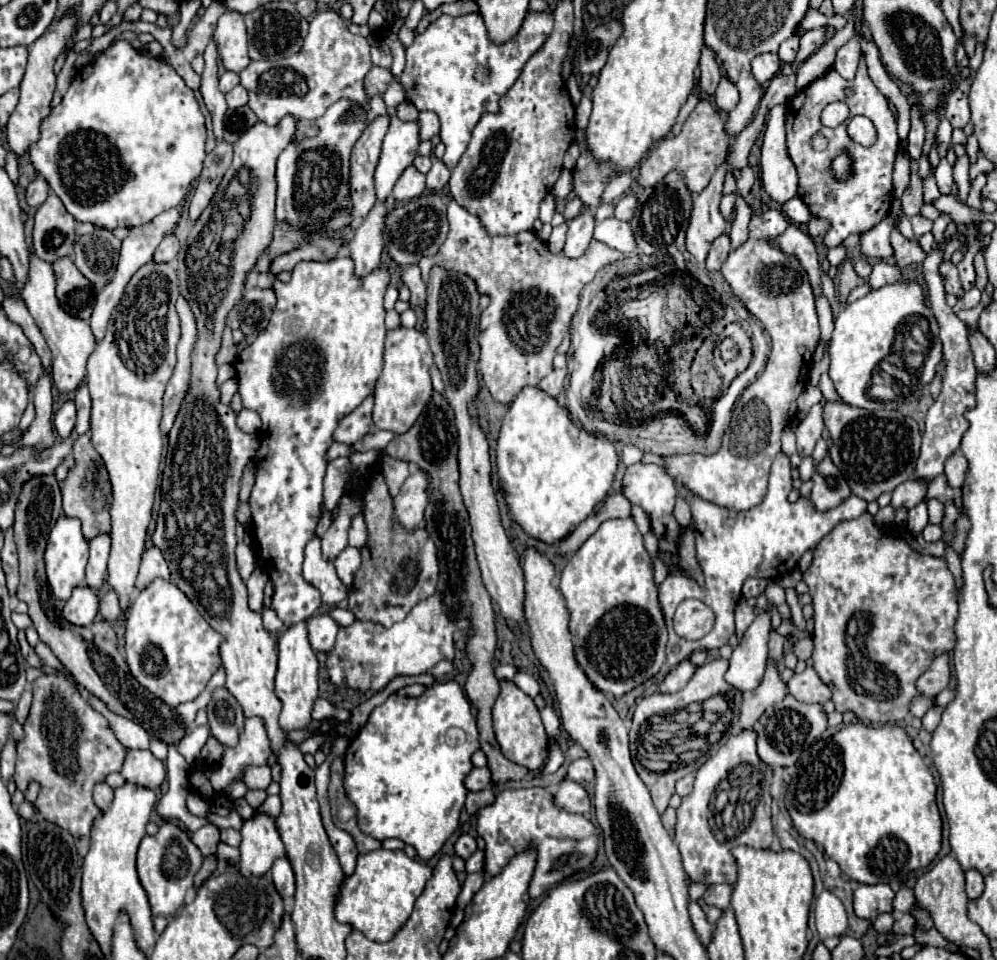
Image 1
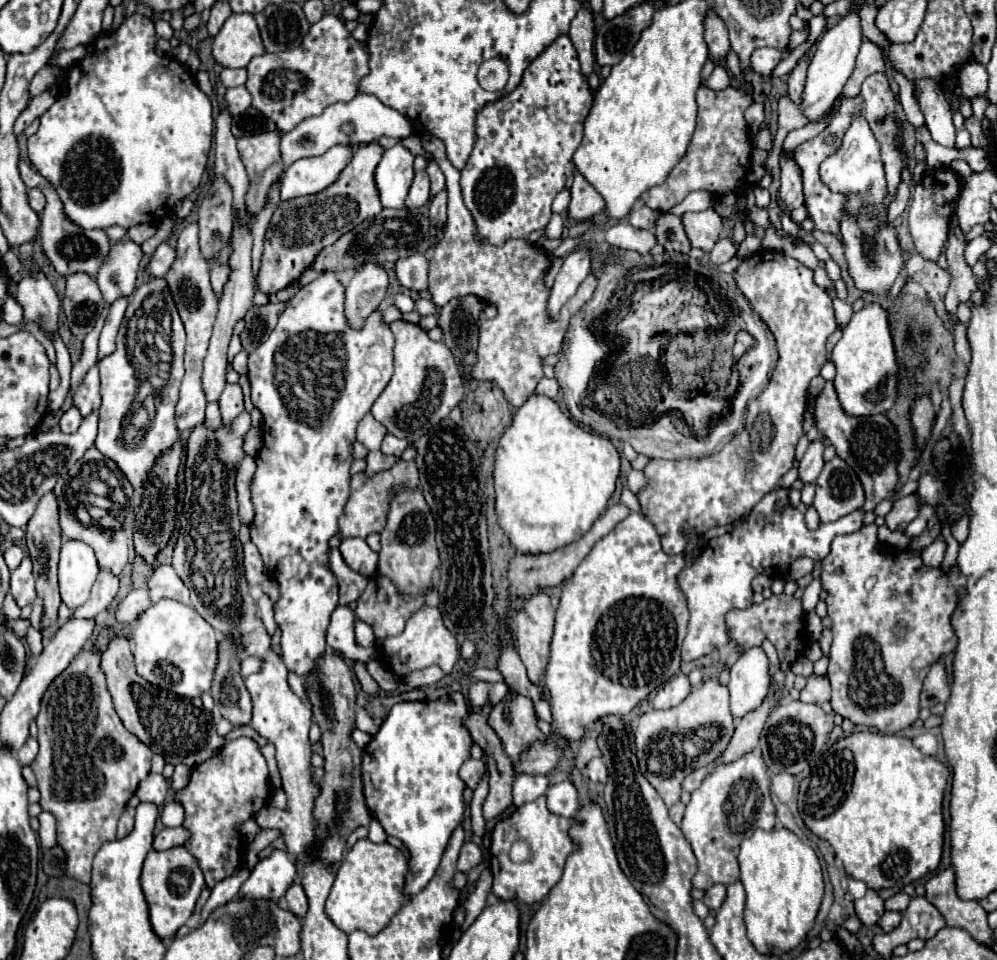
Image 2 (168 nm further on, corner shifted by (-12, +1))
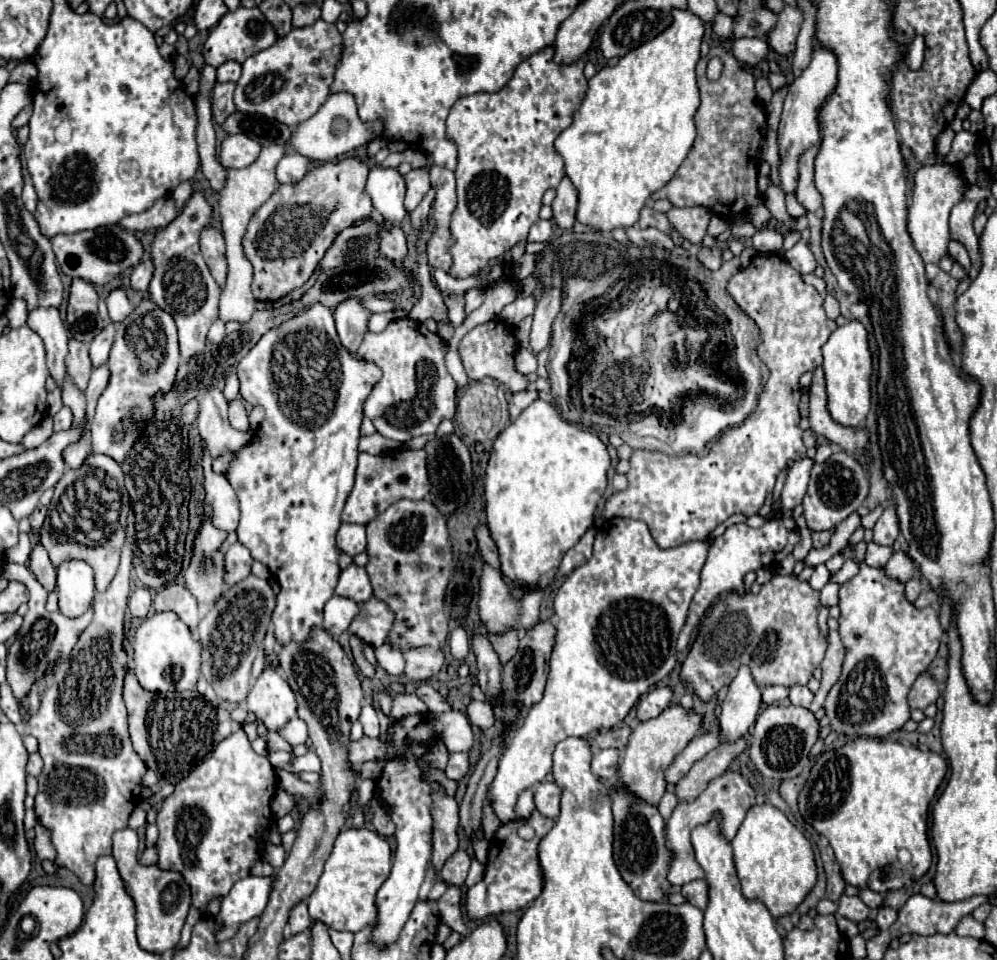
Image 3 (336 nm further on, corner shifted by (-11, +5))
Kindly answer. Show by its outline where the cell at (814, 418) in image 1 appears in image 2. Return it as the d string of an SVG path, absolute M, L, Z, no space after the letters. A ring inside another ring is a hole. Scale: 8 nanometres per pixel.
M814 440L810 442L806 454L802 456L800 460L800 480L802 482L816 482L818 474L822 472L822 466L824 466L824 460L822 460L822 454L824 454L824 444L822 440Z

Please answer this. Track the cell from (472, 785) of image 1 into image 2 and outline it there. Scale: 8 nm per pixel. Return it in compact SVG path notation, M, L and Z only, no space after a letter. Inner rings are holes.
M470 758L468 762L464 762L464 766L460 768L460 778L466 782L468 788L476 788L478 782L482 780L482 776L486 774L486 762L484 760L474 760Z

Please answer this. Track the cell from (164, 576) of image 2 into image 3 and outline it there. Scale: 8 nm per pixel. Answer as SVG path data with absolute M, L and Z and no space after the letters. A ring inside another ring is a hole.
M183 584L165 586L163 590L159 590L155 594L153 608L157 612L175 612L187 624L187 628L191 632L197 630L197 624L201 620L197 600L195 600L195 596Z

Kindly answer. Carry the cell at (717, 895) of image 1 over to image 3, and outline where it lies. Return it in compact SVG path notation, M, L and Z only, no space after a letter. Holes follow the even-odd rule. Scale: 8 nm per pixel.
M693 880L681 888L681 894L685 896L685 900L689 904L697 906L699 910L705 910L705 906L707 906L707 882Z

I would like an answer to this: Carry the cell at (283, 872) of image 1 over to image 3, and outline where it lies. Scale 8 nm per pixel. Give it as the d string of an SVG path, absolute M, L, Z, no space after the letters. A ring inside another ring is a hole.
M299 902L299 906L295 906L295 910L291 910L291 916L289 916L289 932L291 934L305 932L311 926L311 922L313 920L309 916L307 904L305 902Z

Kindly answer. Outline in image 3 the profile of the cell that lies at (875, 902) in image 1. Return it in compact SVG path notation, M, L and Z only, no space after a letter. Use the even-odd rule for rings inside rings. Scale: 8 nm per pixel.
M843 894L837 902L837 912L839 916L847 918L847 920L853 920L853 922L865 922L871 914L871 910L857 898L857 896L847 896Z

